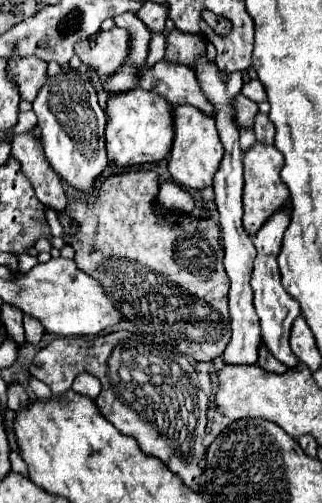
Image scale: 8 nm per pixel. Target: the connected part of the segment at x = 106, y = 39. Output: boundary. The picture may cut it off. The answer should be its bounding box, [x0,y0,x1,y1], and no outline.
[76,27,130,77]

